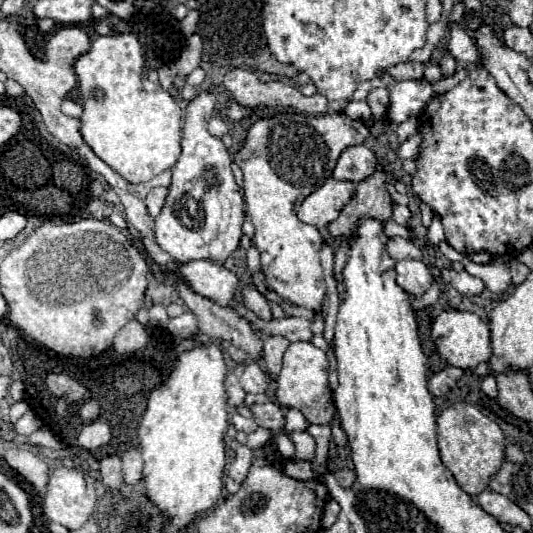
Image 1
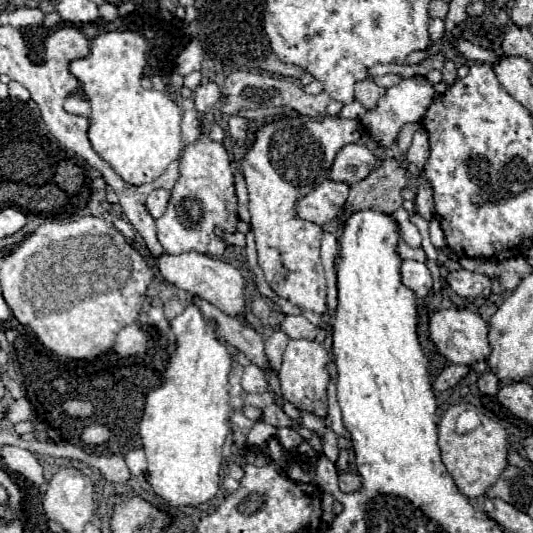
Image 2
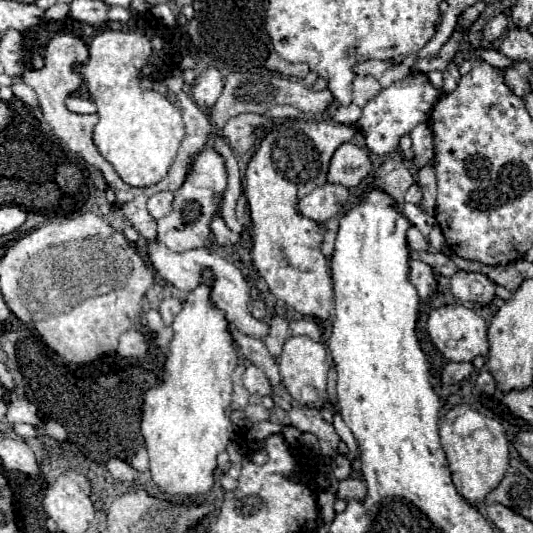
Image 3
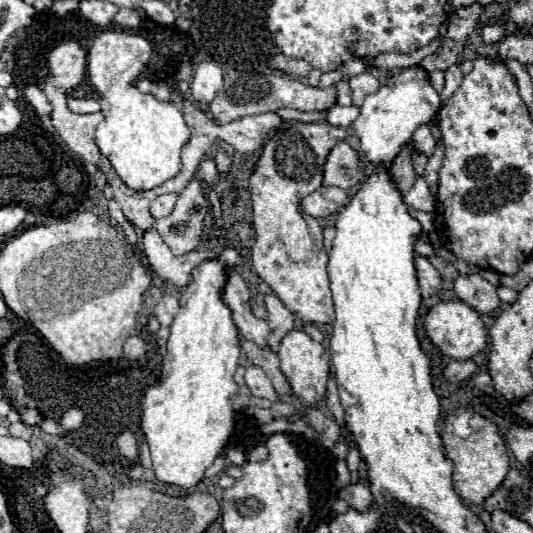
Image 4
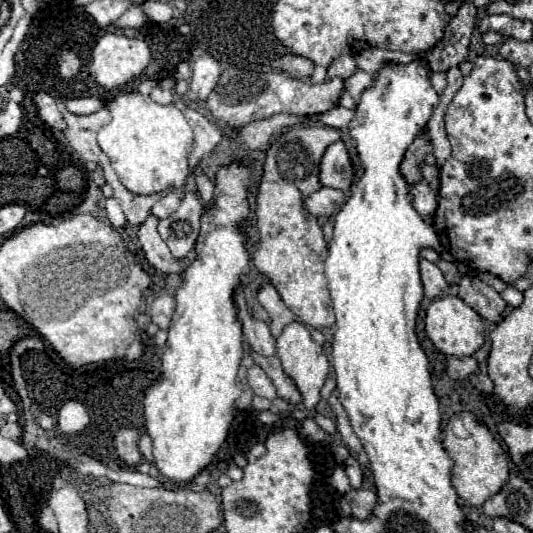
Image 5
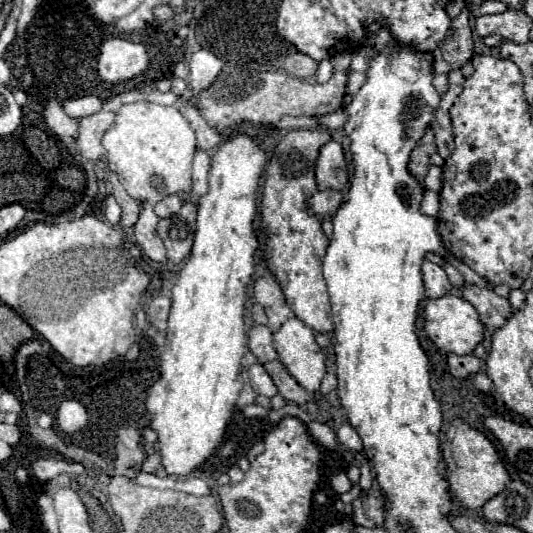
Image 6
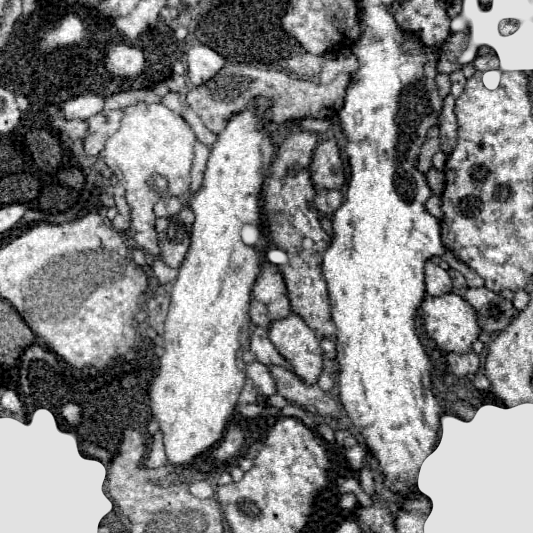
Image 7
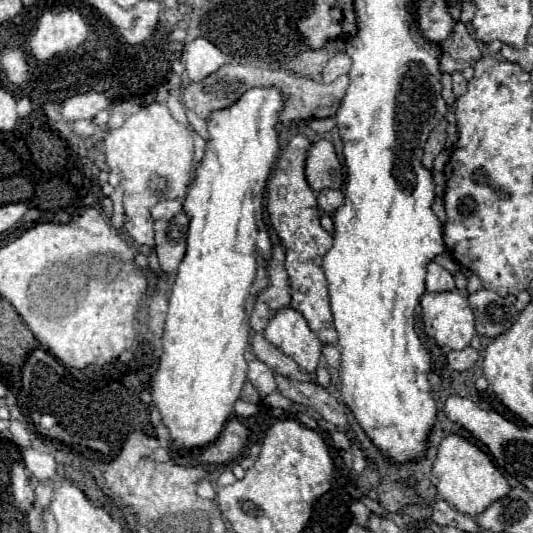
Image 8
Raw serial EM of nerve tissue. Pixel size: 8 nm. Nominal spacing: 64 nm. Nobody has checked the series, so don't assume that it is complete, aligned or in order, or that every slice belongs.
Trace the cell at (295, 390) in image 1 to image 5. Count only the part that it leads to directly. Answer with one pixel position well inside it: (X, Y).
(303, 360)

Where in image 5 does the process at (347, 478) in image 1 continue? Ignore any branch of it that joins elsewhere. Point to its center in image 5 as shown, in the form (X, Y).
(362, 501)

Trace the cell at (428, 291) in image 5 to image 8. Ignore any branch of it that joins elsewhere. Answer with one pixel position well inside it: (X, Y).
(438, 280)

